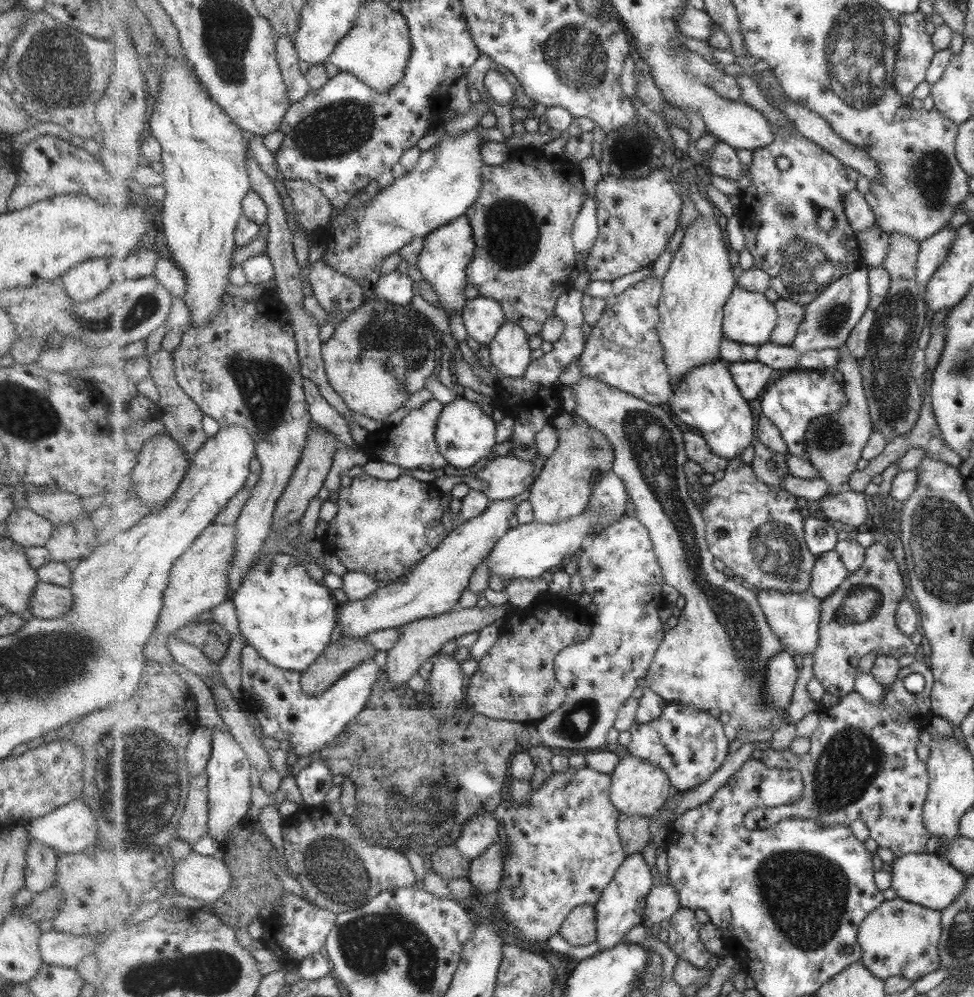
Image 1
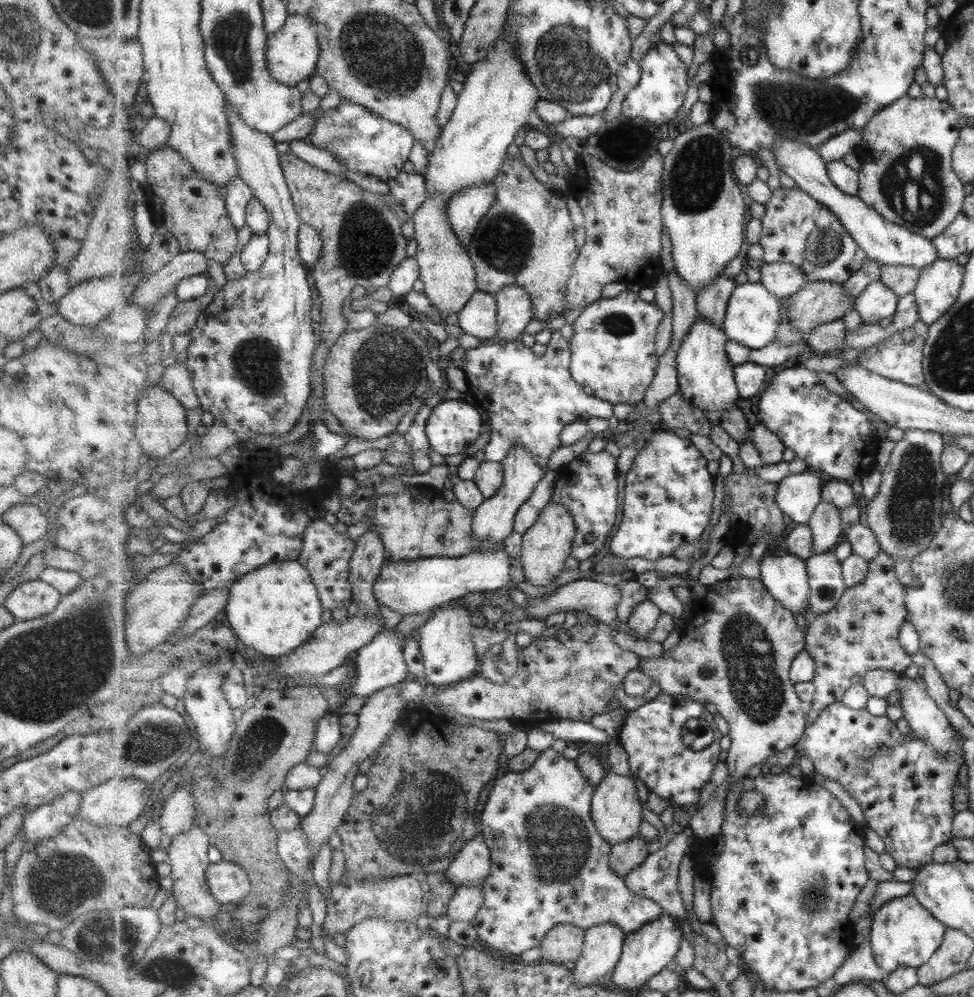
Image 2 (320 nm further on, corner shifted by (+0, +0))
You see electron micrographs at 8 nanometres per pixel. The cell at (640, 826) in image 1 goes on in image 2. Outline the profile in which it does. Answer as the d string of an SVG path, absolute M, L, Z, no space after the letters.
M638 835L627 842L612 846L612 853L610 854L611 867L621 878L626 878L628 874L641 866L649 855L647 841L643 839L643 836Z

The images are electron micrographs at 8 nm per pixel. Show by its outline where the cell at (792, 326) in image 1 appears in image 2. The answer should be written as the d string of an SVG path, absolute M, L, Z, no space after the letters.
M808 280L799 292L788 297L788 313L791 322L801 329L806 339L818 326L843 319L852 306L854 306L854 298L845 289L845 283L830 280Z

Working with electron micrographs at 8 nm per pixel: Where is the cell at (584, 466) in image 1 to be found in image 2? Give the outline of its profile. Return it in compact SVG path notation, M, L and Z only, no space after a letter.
M551 502L539 515L538 521L522 536L521 563L527 583L533 586L553 585L567 568L572 556L577 527L575 518L560 504Z

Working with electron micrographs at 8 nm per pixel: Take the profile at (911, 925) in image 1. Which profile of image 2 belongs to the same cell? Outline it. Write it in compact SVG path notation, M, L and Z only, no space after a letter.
M913 893L890 900L876 910L869 933L874 960L885 976L902 966L917 968L924 965L940 948L946 928L944 923L933 918L932 914L917 902Z

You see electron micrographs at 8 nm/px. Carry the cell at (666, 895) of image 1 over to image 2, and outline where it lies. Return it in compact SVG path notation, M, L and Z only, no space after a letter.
M549 747L540 752L540 757L533 763L529 770L517 773L508 771L503 773L497 780L488 795L484 809L480 814L481 829L485 840L492 850L492 869L485 882L482 884L482 897L484 898L482 907L477 916L472 920L471 924L476 929L479 943L484 943L491 948L497 950L505 950L519 956L531 948L537 948L544 941L548 931L553 930L555 925L560 923L569 923L580 926L586 931L594 926L605 924L606 922L615 922L620 926L624 933L629 935L637 932L642 926L659 920L665 912L660 903L655 902L652 898L646 899L641 895L635 894L627 885L626 879L621 878L615 870L612 869L610 863L610 854L612 853L612 845L609 844L595 828L595 822L591 820L591 798L596 791L596 785L593 785L584 777L583 771L577 766L576 760L567 758L563 752L556 752Z

